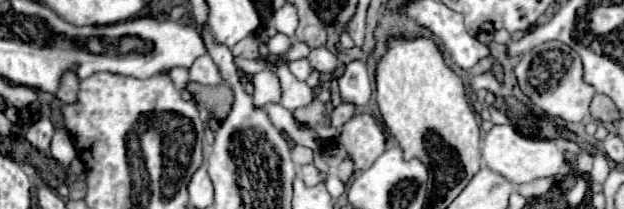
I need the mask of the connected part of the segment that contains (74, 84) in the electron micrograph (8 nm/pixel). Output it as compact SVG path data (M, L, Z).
M72 71L64 75L62 85L60 85L58 93L56 93L56 99L60 103L66 103L66 105L74 105L78 101L78 79L76 79L76 75Z

